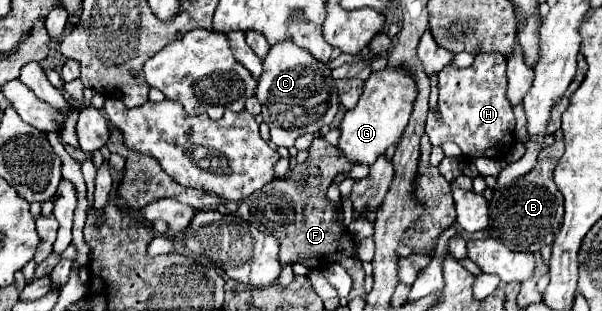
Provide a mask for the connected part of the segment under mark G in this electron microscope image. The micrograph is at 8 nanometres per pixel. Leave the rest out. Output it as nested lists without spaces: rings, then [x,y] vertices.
[[[384,68],[380,72],[372,72],[364,84],[364,92],[356,108],[348,110],[340,124],[340,154],[352,164],[372,166],[376,158],[386,152],[388,146],[400,140],[408,124],[416,94],[416,84],[412,76],[406,72],[406,68]]]

